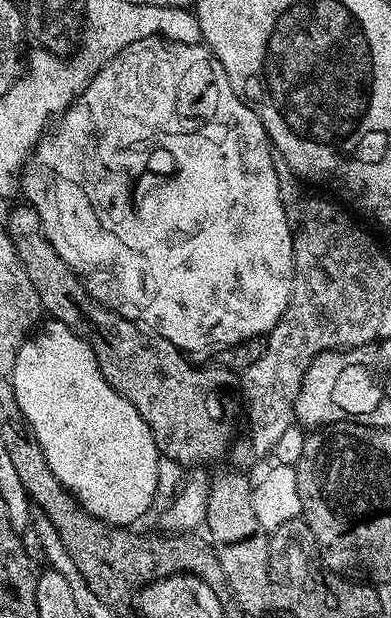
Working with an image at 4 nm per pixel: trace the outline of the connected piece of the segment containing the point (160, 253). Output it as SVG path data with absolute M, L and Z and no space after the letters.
M152 37L142 39L125 49L121 49L121 53L117 53L117 57L113 57L113 61L106 63L93 77L93 81L89 81L87 88L71 102L71 106L58 116L53 130L44 134L43 138L36 143L30 159L27 160L21 172L21 191L23 187L23 195L27 198L24 200L37 213L37 217L41 217L45 237L53 245L53 249L57 249L61 261L65 261L65 265L72 267L75 274L86 283L91 298L102 303L108 311L115 311L121 317L125 317L130 323L138 323L140 327L151 334L160 335L162 339L169 341L184 353L192 353L191 351L205 353L208 344L231 343L231 340L241 339L243 336L255 334L256 331L262 331L264 327L270 327L275 318L281 317L285 313L285 309L289 305L289 297L293 293L293 281L295 280L295 236L293 234L293 223L291 227L290 221L287 220L288 208L281 205L281 193L277 189L275 161L276 156L273 154L266 129L261 125L257 113L253 113L251 106L240 99L238 93L233 89L233 85L229 85L229 77L225 77L225 69L221 65L221 61L217 61L215 54L202 42L174 43L162 37Z

